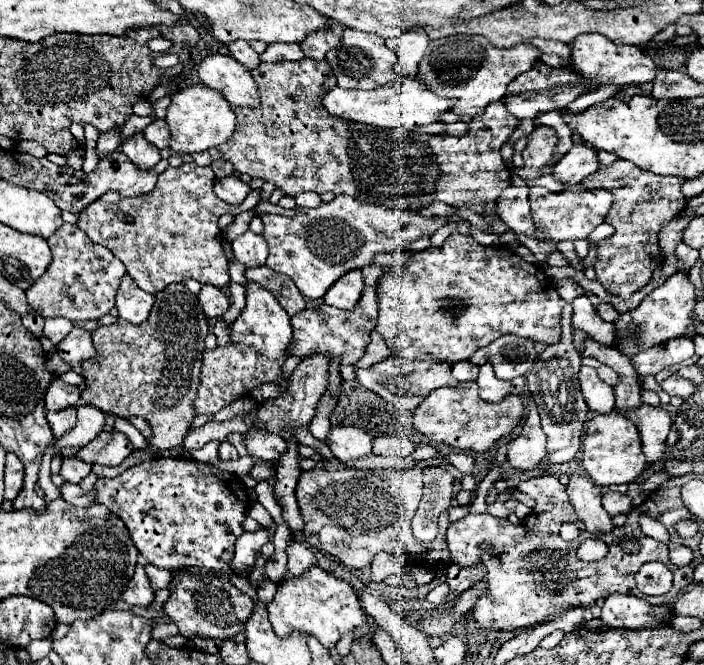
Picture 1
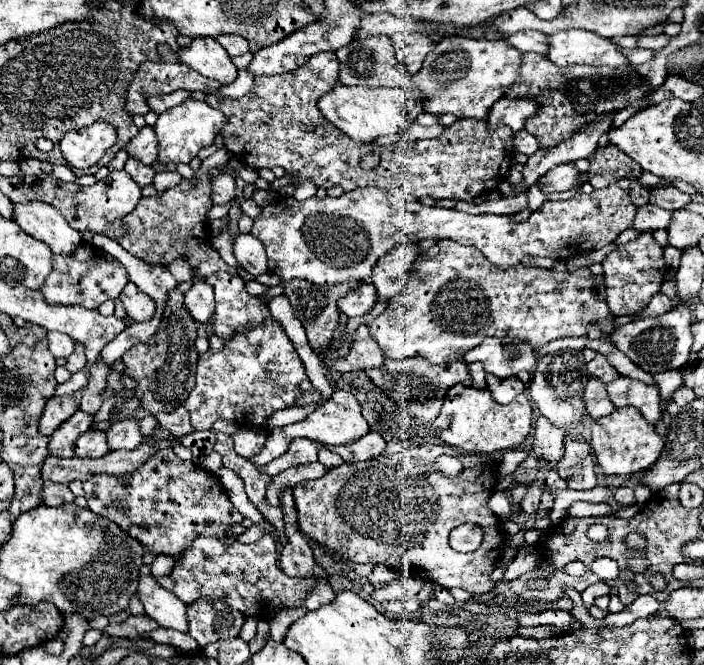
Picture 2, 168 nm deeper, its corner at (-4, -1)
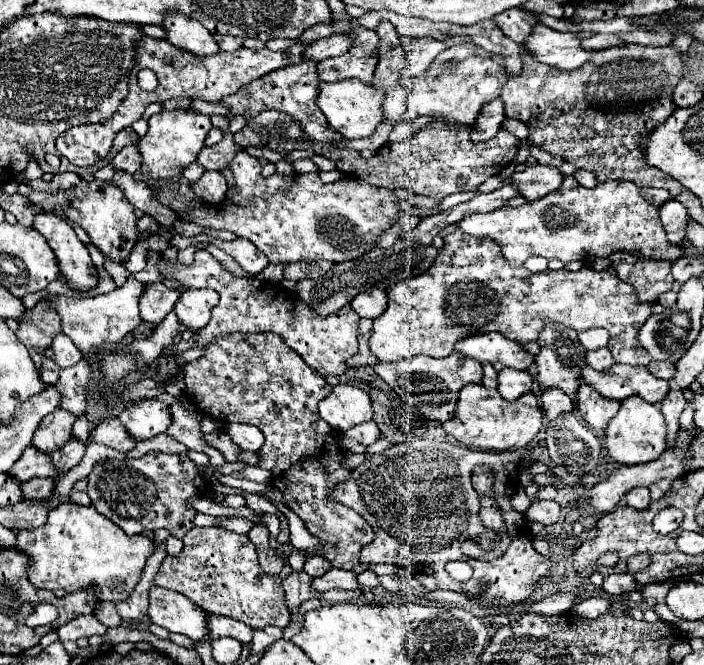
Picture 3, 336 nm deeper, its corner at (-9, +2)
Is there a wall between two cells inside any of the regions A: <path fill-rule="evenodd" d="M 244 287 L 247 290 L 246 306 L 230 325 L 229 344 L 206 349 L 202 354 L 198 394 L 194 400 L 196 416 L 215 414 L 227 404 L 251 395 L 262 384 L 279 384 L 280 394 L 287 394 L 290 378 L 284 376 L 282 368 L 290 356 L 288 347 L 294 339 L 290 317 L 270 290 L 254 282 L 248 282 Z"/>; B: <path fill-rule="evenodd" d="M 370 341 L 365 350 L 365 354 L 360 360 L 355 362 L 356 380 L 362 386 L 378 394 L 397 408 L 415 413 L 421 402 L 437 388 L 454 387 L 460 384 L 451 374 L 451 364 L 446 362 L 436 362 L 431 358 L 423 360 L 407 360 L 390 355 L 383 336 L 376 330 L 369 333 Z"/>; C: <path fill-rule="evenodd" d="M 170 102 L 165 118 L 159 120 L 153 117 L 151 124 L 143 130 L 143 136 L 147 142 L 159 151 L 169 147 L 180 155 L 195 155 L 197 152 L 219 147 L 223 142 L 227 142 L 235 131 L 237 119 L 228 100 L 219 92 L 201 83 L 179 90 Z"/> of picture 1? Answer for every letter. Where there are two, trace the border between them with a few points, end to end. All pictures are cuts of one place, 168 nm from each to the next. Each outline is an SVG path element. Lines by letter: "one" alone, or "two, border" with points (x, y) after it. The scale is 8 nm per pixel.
A: one
B: two, border (390, 355), (368, 367), (358, 367), (356, 369)
C: two, border (164, 118), (170, 132), (168, 146)

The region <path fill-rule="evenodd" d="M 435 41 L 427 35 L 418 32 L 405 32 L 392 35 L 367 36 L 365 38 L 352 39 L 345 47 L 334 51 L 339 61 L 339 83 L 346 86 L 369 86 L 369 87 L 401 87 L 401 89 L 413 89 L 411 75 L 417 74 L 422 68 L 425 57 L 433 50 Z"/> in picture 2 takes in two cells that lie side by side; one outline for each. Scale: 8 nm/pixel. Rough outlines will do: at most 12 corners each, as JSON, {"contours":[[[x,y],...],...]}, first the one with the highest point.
{"contours":[[[418,32],[391,36],[399,64],[409,75],[433,50],[431,37]],[[388,35],[334,51],[339,83],[413,89]]]}

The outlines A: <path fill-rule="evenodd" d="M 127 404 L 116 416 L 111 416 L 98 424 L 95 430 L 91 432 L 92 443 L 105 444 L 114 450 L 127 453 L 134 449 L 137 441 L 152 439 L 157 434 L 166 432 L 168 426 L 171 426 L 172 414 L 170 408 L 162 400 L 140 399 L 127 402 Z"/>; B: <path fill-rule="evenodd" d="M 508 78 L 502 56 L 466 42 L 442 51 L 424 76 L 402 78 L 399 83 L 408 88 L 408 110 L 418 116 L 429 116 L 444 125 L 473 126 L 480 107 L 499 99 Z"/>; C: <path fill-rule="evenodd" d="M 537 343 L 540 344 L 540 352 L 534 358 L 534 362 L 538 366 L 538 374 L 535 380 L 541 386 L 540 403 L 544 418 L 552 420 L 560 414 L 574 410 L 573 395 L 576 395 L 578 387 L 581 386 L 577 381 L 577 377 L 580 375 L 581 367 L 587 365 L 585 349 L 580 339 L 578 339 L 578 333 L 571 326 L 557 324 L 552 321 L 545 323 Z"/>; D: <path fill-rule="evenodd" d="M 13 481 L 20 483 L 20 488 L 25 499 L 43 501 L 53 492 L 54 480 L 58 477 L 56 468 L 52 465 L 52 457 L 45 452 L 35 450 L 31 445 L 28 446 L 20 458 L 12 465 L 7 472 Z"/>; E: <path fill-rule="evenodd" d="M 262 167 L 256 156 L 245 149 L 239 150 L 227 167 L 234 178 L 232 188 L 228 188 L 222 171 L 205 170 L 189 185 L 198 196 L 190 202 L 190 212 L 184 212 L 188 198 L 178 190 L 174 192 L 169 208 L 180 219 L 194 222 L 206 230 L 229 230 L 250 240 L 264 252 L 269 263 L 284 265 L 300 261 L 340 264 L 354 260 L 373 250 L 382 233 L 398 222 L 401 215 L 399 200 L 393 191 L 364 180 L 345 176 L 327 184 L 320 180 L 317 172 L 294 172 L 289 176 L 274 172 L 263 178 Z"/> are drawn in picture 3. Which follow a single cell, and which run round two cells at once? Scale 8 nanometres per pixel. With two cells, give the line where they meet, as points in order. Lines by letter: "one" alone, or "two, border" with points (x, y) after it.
A: two, border (116, 415), (121, 424), (136, 441)
B: one
C: two, border (541, 387), (557, 386), (572, 397)
D: two, border (52, 478), (35, 476), (20, 483)
E: two, border (228, 188), (220, 202), (207, 202), (202, 197), (198, 197)

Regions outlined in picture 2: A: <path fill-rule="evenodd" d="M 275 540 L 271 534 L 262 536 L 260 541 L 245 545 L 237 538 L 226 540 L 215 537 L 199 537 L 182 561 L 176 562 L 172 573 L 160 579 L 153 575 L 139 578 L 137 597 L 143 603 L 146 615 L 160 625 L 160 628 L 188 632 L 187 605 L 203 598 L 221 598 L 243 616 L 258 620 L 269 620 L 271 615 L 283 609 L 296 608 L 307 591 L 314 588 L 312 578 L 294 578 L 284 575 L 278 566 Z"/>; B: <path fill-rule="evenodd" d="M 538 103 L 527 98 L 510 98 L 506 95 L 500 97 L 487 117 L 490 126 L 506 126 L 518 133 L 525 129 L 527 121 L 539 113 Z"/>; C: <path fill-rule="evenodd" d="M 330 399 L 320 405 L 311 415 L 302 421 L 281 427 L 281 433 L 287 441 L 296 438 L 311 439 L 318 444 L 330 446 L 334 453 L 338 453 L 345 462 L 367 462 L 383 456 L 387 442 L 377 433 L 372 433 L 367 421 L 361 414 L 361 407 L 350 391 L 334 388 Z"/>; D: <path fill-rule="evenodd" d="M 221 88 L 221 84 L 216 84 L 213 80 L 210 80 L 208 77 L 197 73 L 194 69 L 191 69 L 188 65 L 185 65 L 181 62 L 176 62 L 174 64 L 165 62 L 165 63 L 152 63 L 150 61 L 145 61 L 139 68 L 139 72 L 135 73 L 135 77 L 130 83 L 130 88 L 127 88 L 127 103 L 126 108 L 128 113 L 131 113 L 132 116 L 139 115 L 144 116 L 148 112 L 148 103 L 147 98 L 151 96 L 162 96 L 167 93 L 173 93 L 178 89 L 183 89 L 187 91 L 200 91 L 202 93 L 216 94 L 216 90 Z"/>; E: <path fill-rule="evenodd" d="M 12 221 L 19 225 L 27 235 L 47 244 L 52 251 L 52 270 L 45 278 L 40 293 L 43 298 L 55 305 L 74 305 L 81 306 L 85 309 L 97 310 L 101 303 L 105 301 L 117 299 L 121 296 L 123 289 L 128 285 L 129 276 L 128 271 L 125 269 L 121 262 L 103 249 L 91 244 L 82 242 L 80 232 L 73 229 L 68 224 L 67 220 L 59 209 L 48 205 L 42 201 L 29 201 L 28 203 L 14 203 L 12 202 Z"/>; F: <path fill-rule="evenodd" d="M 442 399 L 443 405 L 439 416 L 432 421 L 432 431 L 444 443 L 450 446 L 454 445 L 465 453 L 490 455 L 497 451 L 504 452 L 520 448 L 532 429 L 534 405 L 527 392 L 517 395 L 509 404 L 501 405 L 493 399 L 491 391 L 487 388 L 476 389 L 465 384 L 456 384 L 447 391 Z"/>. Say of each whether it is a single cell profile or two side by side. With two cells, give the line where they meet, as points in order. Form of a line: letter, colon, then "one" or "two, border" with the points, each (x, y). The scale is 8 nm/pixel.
A: two, border (157, 579), (164, 588), (174, 594), (186, 606)
B: one
C: two, border (370, 432), (348, 444), (330, 446)
D: one
E: two, border (81, 241), (68, 254), (52, 254)
F: one

